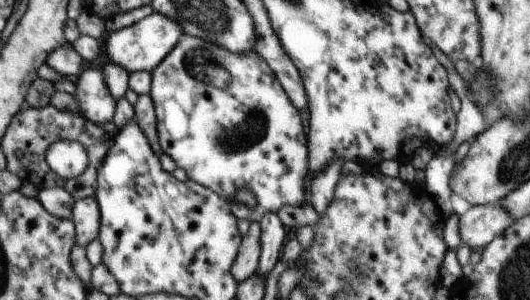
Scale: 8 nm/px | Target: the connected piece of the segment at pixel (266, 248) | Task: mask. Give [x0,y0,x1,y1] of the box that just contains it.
[257,212,285,279]

